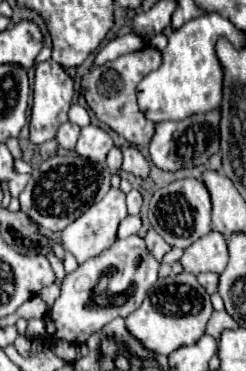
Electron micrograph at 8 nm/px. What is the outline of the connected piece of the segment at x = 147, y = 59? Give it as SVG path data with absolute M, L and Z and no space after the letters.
M146 46L142 52L130 52L124 54L112 62L106 62L104 66L96 66L92 70L88 70L82 76L82 94L88 102L88 106L92 108L92 112L96 114L96 118L104 124L108 124L114 132L122 134L122 138L126 138L130 144L148 144L154 136L156 124L150 122L148 118L144 118L144 114L138 110L136 104L136 86L138 82L152 70L156 70L162 64L162 56L156 48Z

